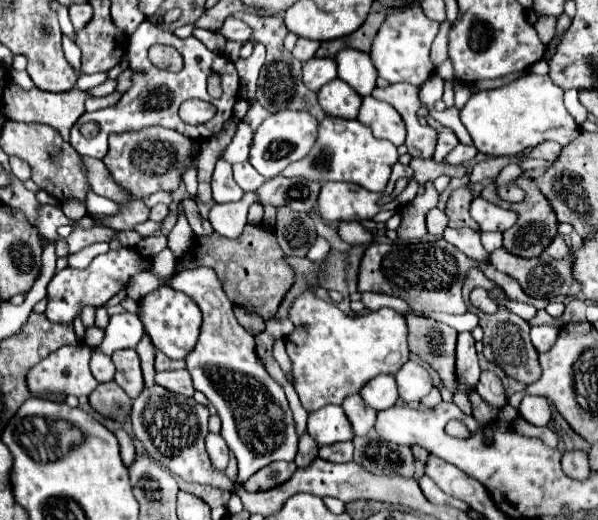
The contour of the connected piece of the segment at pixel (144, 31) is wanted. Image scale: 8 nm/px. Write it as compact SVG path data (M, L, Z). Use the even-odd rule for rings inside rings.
M143 21L139 25L139 29L133 33L133 37L129 37L129 43L127 43L127 53L129 53L129 61L131 61L131 69L133 69L133 87L121 97L121 101L115 105L115 107L107 107L107 109L101 109L101 111L95 111L95 113L83 113L77 123L73 125L71 129L71 147L81 153L81 155L89 155L89 157L97 157L97 159L103 159L105 157L105 151L107 151L107 135L109 133L121 133L121 131L131 131L131 129L141 129L141 127L149 127L149 125L161 125L161 127L167 127L167 129L175 129L177 133L189 137L189 139L209 139L211 135L219 133L223 129L223 123L233 115L233 105L235 101L239 99L239 75L237 75L237 69L235 65L221 53L213 53L209 51L199 39L195 37L187 37L187 39L177 39L173 33L167 33L167 31L161 31L157 25L149 23L149 21ZM155 43L163 43L163 45L169 45L169 47L175 47L183 59L185 59L185 65L179 73L165 73L161 69L157 69L149 57L147 57L147 51L151 45ZM217 73L221 77L221 89L223 89L223 95L221 99L211 99L209 93L207 93L207 79L209 75ZM187 99L203 99L203 101L209 101L217 107L217 113L211 121L207 121L205 125L187 125L179 119L177 115L177 109L183 101ZM85 123L97 123L99 131L97 135L93 137L83 137L81 135L81 125Z

